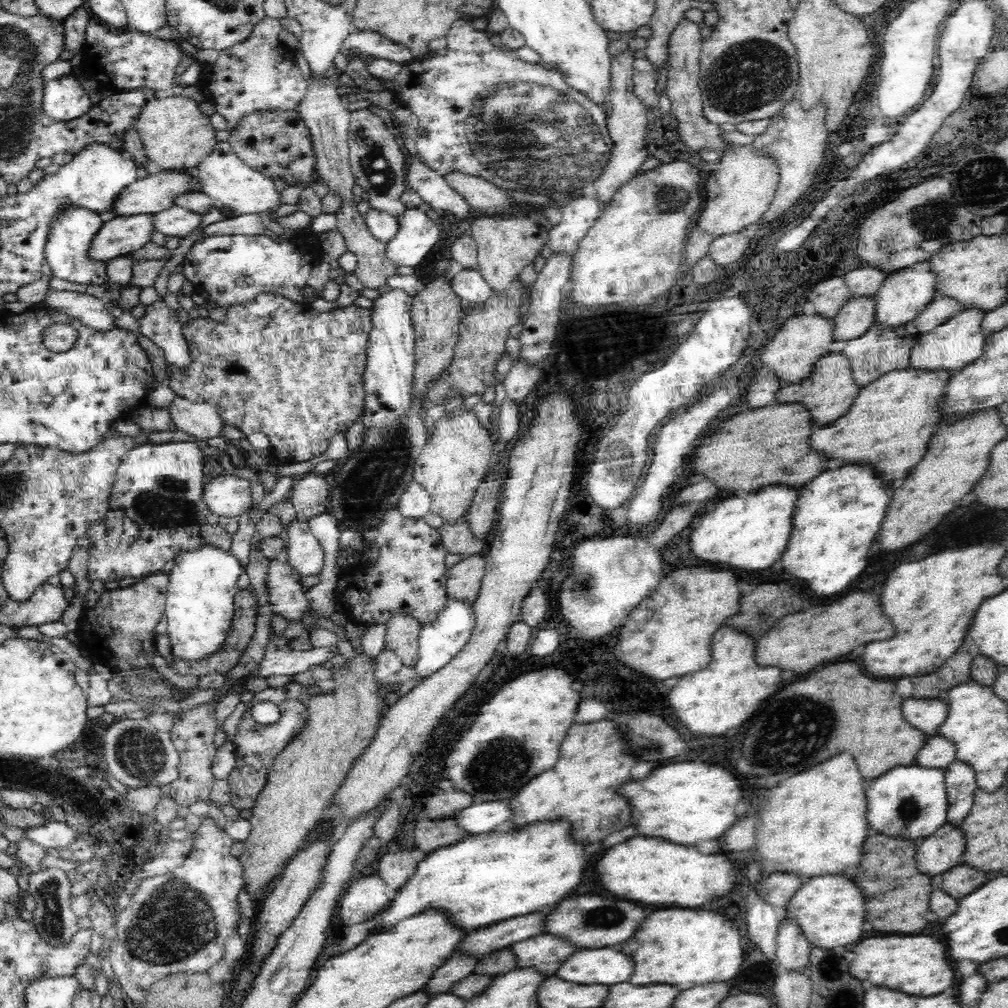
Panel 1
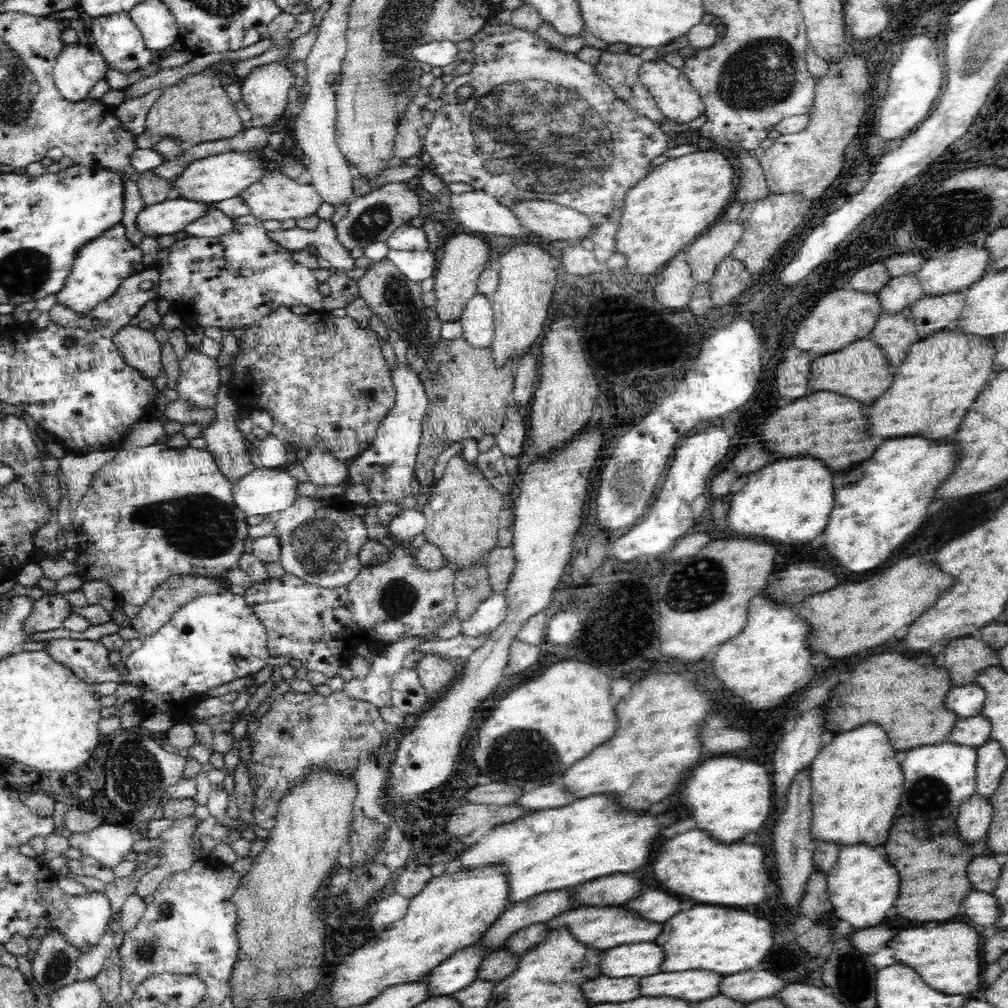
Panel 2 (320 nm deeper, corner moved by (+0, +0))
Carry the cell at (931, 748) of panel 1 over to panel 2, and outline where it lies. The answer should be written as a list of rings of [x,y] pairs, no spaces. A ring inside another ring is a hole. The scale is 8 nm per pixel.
[[[974,715],[970,718],[958,719],[950,730],[946,741],[971,747],[982,746],[992,732],[992,722],[984,715]]]

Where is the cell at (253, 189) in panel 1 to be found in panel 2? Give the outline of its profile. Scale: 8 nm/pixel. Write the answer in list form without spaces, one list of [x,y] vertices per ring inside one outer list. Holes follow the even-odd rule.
[[[266,167],[260,178],[238,195],[244,199],[244,203],[250,208],[250,214],[260,218],[260,220],[283,221],[289,218],[300,220],[300,218],[316,214],[318,207],[323,202],[311,184],[302,185],[297,180],[288,178],[280,172],[280,169],[274,169],[274,167]]]

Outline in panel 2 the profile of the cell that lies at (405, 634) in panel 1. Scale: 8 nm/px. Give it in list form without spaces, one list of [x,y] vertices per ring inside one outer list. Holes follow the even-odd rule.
[[[429,653],[428,656],[422,656],[418,660],[418,666],[415,669],[421,684],[430,695],[435,697],[456,678],[457,667],[440,658],[439,655]]]

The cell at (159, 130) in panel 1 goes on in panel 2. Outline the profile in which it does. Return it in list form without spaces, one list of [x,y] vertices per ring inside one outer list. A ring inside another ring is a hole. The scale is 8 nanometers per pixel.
[[[201,72],[183,77],[177,84],[167,87],[162,96],[154,102],[147,115],[144,132],[135,136],[140,149],[156,148],[162,140],[175,140],[177,144],[199,145],[201,142],[219,141],[230,138],[243,130],[242,120],[218,74]]]

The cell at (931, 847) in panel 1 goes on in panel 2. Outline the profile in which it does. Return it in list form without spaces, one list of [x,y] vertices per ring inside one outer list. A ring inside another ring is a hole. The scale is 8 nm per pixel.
[[[976,792],[967,798],[955,813],[958,835],[964,843],[972,845],[976,840],[987,836],[989,823],[992,822],[989,797],[977,796]]]

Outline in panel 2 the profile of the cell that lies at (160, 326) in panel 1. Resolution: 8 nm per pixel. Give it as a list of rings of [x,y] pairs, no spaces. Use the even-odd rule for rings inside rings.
[[[188,345],[186,356],[178,359],[178,382],[174,388],[180,399],[190,403],[192,407],[212,409],[221,397],[220,365],[216,358],[208,357],[199,350],[199,346]]]

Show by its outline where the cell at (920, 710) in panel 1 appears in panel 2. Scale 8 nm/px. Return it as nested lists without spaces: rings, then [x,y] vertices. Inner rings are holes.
[[[970,683],[964,686],[956,686],[949,690],[944,698],[944,706],[956,717],[970,718],[980,715],[981,706],[985,700],[985,694],[976,684]]]

